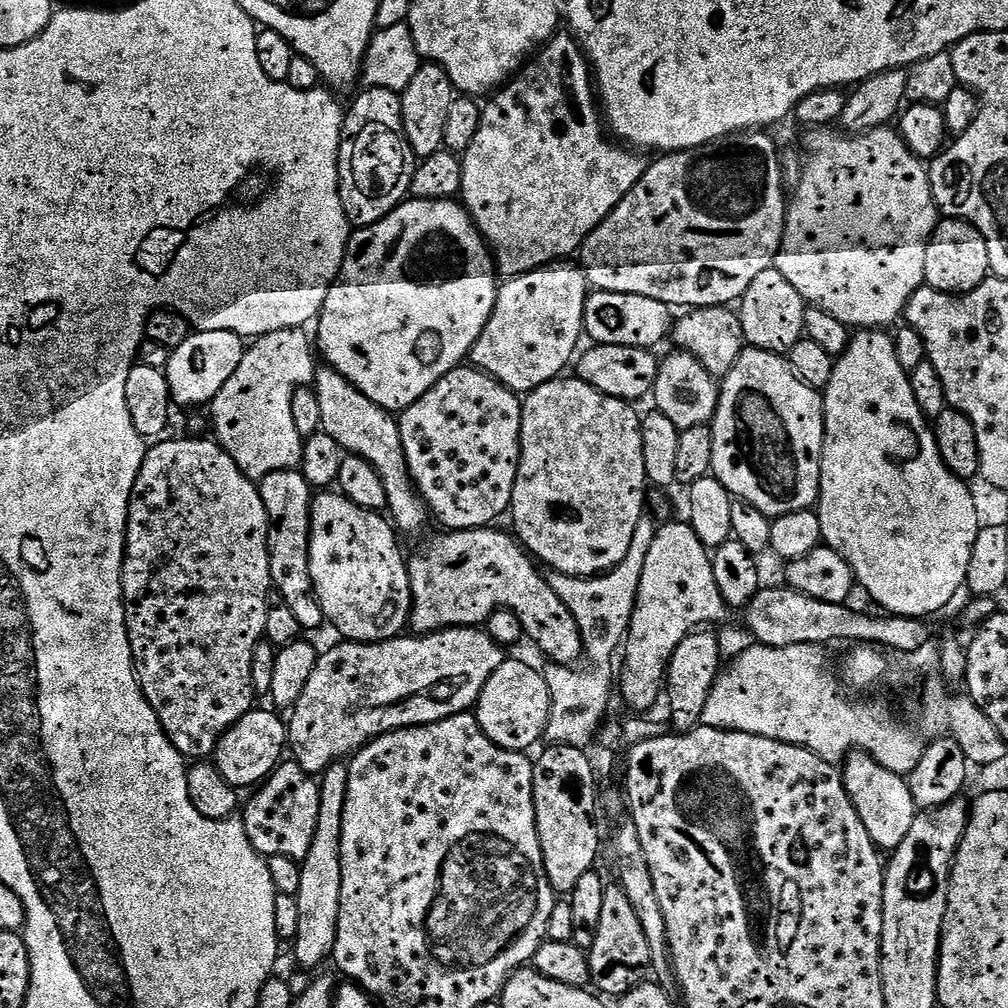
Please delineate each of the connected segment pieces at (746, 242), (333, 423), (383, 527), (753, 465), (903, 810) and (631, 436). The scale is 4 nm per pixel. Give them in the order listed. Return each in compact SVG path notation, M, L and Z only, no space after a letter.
M741 130L733 132L722 140L713 140L697 148L687 148L681 152L670 152L656 158L656 161L645 167L642 178L632 185L630 194L622 198L618 207L600 223L589 236L584 239L584 245L579 250L579 263L588 277L589 285L601 292L614 292L618 295L641 295L648 299L657 299L669 306L680 307L680 310L694 308L719 308L732 306L739 301L745 290L762 274L762 270L773 267L780 243L784 237L784 213L786 211L786 196L784 200L784 182L786 173L781 167L781 153L774 141L764 130Z
M331 366L321 367L317 371L315 388L316 408L320 411L323 435L327 436L337 449L353 456L361 456L363 460L370 462L370 466L374 466L374 470L378 470L382 486L386 486L387 511L392 512L391 523L401 533L418 531L430 520L430 509L423 496L416 491L416 485L412 483L397 417L366 398L366 394L359 392L341 372Z
M339 491L324 492L315 497L312 502L312 537L310 538L310 574L312 575L312 587L316 593L316 600L322 606L324 619L330 625L333 624L341 632L345 641L373 642L390 640L399 637L409 625L409 617L402 614L400 616L400 607L407 605L412 598L411 582L408 578L408 560L406 556L400 553L400 544L396 541L398 532L387 519L383 520L380 512L371 512L368 508L358 506L353 500Z
M745 347L735 366L723 377L720 384L720 401L716 407L716 415L710 421L714 438L714 458L711 475L720 480L721 485L731 493L737 501L750 507L756 507L769 518L785 516L791 512L807 512L820 499L820 463L824 449L824 397L817 389L810 387L796 377L796 372L783 355L767 352L761 348Z
M859 750L853 751L847 757L842 775L848 797L852 799L852 804L862 818L862 826L866 826L877 849L896 849L902 838L910 834L910 826L914 826L914 818L918 811L918 805L908 789L907 779L903 775L896 775L884 769L867 752Z
M557 378L546 382L523 397L520 465L518 466L518 478L514 482L510 517L512 516L512 524L516 527L517 533L515 532L515 535L518 537L519 543L541 565L543 565L542 563L549 564L547 566L549 569L563 572L566 576L583 576L587 578L608 573L611 568L618 566L618 562L622 562L622 558L626 558L626 554L630 550L630 542L634 542L634 530L638 530L638 522L646 514L644 491L650 488L650 481L646 474L646 462L642 458L641 413L636 413L632 409L635 407L629 401L602 394L598 390L594 390L594 386L590 386L585 380L579 378L573 378L573 380L564 379Z

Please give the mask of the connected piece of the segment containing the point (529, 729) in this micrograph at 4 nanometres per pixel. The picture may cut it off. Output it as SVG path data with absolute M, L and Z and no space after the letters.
M505 659L498 670L490 674L479 698L474 705L476 721L480 729L498 745L511 752L524 752L531 744L540 740L548 728L548 716L553 715L550 690L544 681L544 673L530 670L522 663Z

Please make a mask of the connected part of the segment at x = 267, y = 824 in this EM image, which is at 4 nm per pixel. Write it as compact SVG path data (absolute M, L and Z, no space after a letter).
M292 758L285 759L280 766L269 780L267 777L259 785L260 793L245 806L242 819L254 850L261 856L288 856L291 860L303 862L316 833L320 785Z

